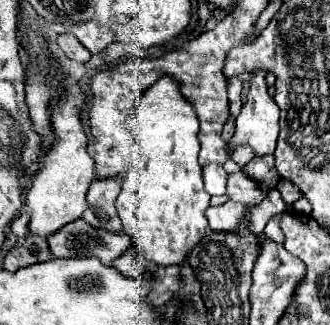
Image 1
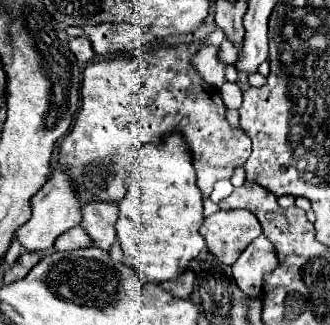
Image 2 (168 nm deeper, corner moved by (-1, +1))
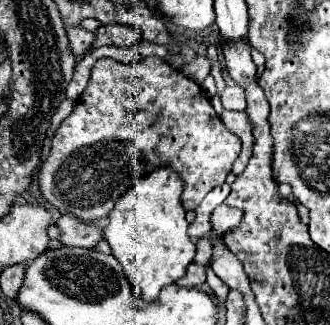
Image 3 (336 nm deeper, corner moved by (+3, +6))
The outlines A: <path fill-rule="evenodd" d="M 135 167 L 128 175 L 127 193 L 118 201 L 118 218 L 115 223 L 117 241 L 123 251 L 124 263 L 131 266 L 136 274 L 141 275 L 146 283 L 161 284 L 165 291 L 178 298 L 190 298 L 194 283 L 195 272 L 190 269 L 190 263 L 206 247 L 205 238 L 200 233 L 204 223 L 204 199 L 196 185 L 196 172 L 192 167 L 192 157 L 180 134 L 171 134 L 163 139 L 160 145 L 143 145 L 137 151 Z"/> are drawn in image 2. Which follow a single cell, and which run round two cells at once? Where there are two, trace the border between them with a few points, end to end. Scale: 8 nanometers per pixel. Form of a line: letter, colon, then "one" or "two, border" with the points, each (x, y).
A: two, border (189, 268), (175, 278), (159, 283)

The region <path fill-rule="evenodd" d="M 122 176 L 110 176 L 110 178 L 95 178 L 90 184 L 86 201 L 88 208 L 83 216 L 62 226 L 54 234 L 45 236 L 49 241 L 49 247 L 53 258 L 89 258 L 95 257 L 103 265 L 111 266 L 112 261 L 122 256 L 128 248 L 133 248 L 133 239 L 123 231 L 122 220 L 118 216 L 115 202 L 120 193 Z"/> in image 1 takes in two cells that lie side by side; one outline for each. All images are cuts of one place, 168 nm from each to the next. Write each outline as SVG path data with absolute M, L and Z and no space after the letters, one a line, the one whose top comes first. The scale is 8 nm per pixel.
M122 176L110 178L95 178L90 184L86 201L88 208L83 212L84 218L95 228L109 230L109 232L123 231L122 220L118 216L115 202L120 193Z
M81 217L45 236L45 240L49 241L53 258L95 257L106 266L133 248L133 239L126 232L95 228Z

